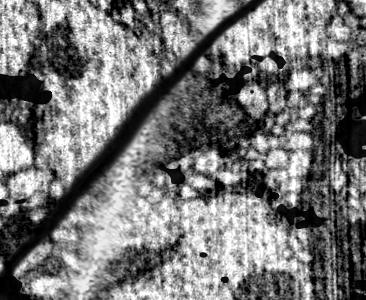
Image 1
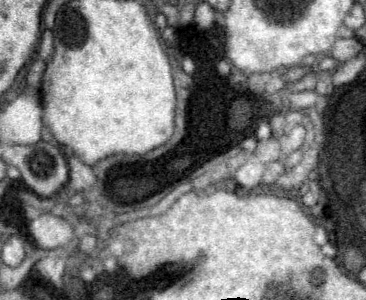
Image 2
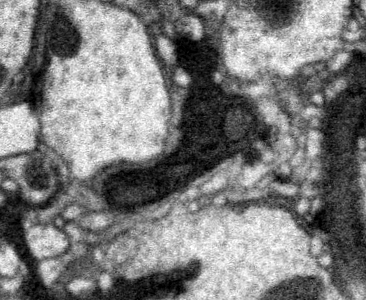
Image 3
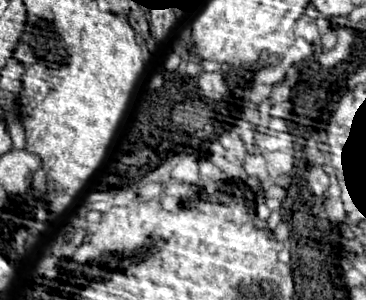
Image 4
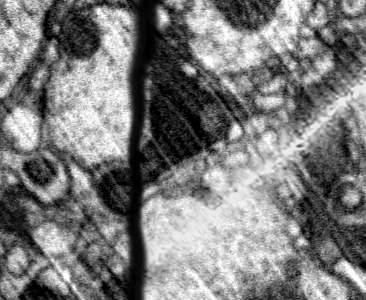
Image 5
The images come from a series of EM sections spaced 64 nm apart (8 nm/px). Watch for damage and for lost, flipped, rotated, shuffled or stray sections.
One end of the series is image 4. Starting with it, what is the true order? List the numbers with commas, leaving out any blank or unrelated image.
4, 1, 3, 2, 5

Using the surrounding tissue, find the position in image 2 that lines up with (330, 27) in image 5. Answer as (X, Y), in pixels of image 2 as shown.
(365, 27)

